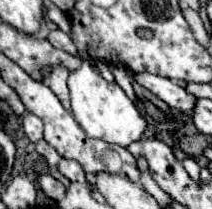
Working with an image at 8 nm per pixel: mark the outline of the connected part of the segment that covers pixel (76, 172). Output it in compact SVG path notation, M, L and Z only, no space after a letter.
M61 160L59 164L57 164L57 170L67 178L67 180L71 180L71 182L85 182L85 172L83 172L83 168L75 162L75 160Z

